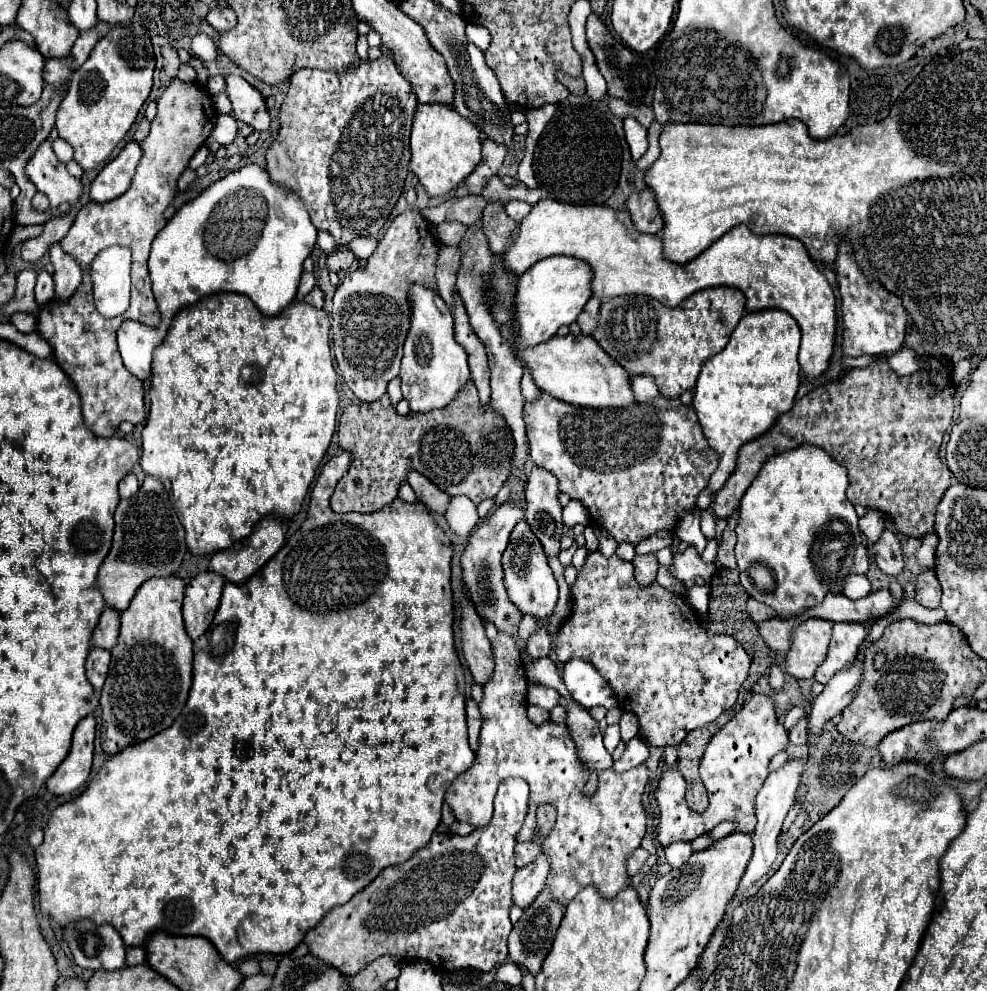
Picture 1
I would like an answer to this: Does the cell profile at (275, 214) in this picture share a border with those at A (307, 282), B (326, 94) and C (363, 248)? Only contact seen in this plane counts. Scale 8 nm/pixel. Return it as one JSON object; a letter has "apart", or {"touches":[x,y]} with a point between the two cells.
{"A":{"touches":[298,285]},"B":{"touches":[293,194]},"C":"apart"}

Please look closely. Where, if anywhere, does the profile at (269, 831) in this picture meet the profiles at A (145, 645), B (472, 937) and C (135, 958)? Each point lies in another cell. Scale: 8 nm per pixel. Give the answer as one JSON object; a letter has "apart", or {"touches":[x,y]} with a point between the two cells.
{"A":{"touches":[179,713]},"B":{"touches":[367,885]},"C":{"touches":[134,946]}}

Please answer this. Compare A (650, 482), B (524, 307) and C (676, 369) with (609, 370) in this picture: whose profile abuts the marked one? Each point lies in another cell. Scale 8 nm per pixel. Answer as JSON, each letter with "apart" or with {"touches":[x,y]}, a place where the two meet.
{"A":{"touches":[585,407]},"B":{"touches":[537,345]},"C":{"touches":[610,355]}}

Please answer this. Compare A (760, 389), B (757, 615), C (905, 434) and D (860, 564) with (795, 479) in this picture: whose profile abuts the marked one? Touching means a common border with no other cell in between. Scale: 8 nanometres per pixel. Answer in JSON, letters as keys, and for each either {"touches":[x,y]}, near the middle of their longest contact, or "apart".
{"A":"apart","B":{"touches":[765,604]},"C":{"touches":[799,447]},"D":{"touches":[853,556]}}

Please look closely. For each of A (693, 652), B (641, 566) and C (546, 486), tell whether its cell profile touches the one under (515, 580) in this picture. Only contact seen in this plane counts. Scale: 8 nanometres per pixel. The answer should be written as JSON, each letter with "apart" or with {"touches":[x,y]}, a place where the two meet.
{"A":{"touches":[553,645]},"B":"apart","C":{"touches":[536,537]}}

